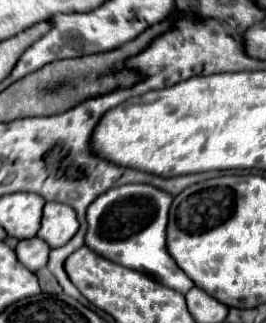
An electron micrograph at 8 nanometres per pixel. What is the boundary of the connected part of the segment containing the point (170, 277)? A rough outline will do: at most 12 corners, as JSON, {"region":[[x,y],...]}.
{"region":[[130,183],[86,211],[86,245],[186,293],[168,191]]}

